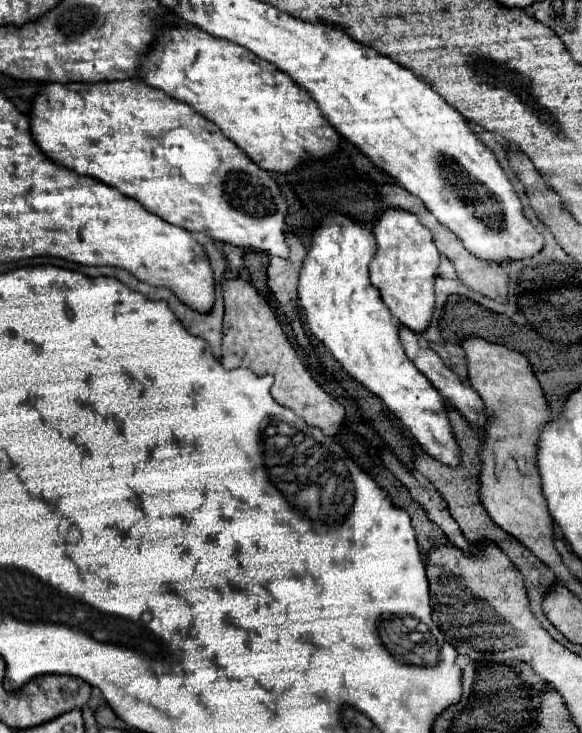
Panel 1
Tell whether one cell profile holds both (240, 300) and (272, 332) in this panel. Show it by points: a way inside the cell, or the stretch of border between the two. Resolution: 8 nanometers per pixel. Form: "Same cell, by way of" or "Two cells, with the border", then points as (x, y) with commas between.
Same cell, by way of (257, 321)

